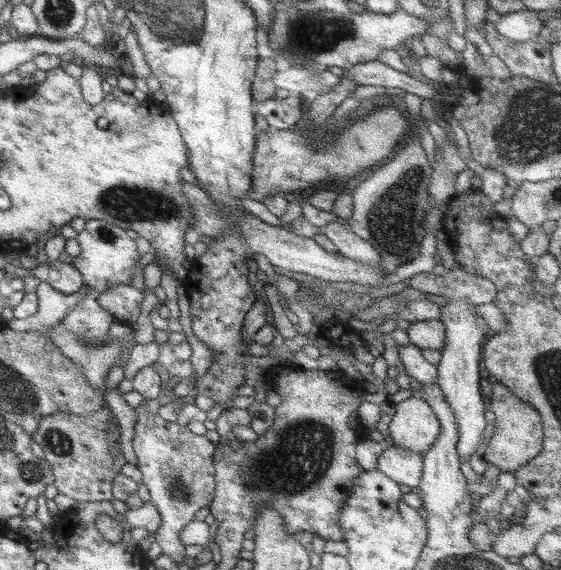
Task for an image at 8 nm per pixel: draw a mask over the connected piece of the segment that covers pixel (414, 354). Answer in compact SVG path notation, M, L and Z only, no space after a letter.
M398 345L398 359L400 371L408 377L416 379L422 385L436 383L436 365L428 363L422 357L422 349L416 345Z

